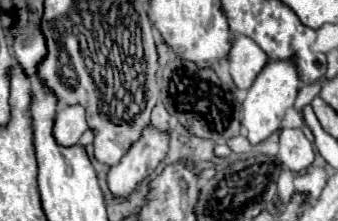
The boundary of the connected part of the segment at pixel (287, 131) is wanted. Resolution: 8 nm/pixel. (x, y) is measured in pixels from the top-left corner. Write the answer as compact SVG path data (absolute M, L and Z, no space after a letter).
M281 128L279 132L279 160L293 172L309 168L313 162L313 144L299 128Z

